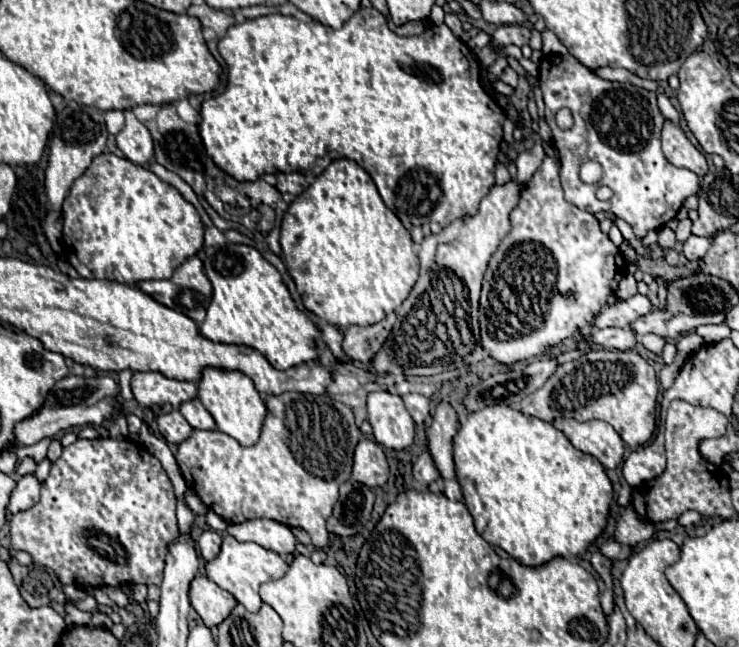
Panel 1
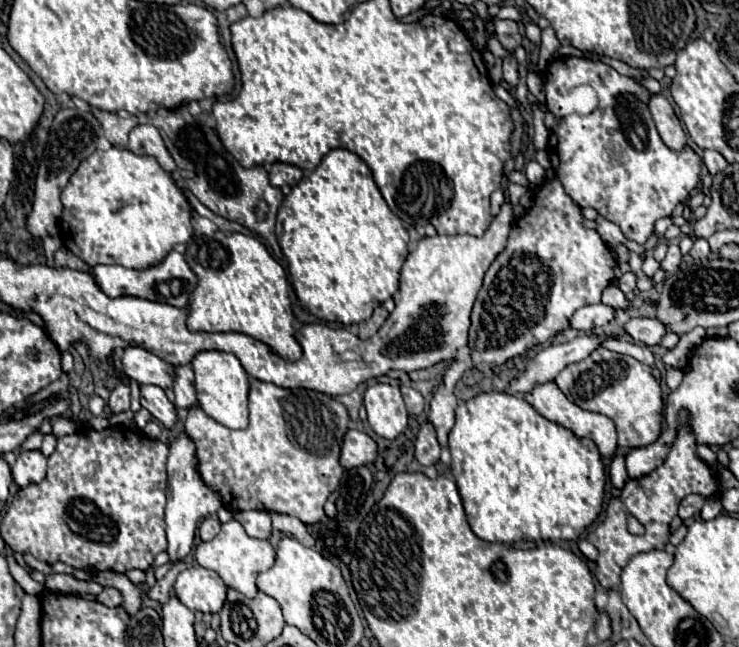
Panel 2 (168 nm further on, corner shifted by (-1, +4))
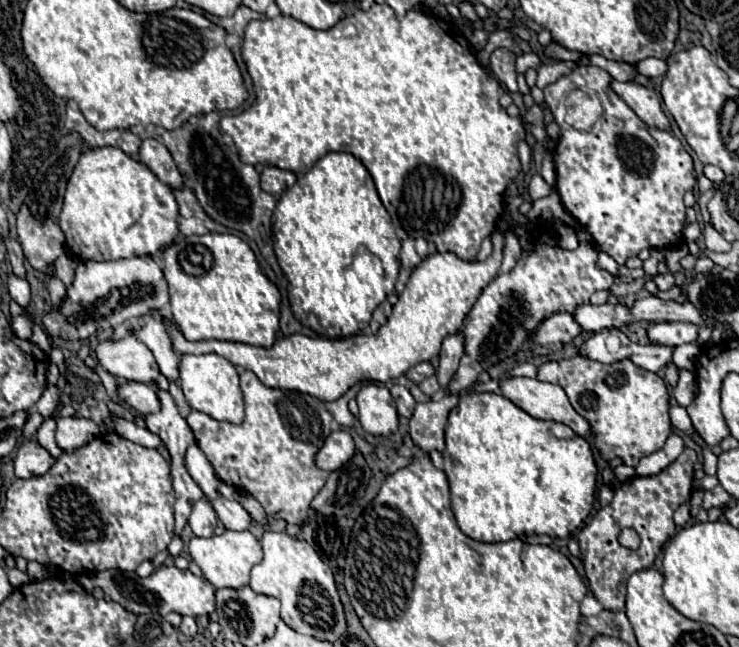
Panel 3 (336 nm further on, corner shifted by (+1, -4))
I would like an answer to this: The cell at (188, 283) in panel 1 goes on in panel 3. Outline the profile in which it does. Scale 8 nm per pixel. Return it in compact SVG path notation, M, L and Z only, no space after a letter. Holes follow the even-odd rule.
M131 257L121 261L83 261L77 267L73 287L59 313L43 317L51 335L63 339L89 339L97 329L131 323L151 311L161 311L169 305L169 285L163 267L153 257Z

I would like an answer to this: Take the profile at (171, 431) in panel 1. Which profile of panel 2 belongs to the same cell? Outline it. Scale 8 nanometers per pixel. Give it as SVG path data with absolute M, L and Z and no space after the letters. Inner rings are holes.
M141 385L141 407L145 407L165 427L175 427L175 405L167 399L165 391L157 385Z

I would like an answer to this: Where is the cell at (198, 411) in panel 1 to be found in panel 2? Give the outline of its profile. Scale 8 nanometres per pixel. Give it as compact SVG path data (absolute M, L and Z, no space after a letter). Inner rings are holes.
M175 365L173 369L175 369L175 381L173 381L175 405L183 407L183 409L189 409L189 407L197 405L191 365Z

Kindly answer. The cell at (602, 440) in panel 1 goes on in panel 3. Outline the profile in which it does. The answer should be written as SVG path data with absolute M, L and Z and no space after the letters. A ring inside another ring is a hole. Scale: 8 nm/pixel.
M515 377L501 381L503 395L535 419L553 419L569 425L579 437L593 439L589 421L585 421L571 407L565 391L559 385L543 383L539 379Z

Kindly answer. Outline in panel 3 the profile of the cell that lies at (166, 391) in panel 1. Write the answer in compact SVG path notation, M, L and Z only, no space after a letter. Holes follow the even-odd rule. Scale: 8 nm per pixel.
M133 335L121 341L105 341L95 353L105 371L125 381L157 383L161 375L157 361L153 361L153 353L149 353L149 349L145 349L145 345Z

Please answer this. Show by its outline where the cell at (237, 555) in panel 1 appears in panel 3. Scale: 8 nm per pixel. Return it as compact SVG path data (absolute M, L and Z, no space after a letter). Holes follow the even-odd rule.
M225 531L223 535L215 535L209 539L193 537L189 543L189 553L195 559L195 563L201 567L203 577L215 587L215 589L243 589L249 585L249 573L255 565L263 561L263 549L261 543L249 533L249 531Z

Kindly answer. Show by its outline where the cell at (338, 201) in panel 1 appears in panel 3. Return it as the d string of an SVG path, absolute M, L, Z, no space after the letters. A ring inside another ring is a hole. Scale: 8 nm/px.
M327 153L325 157L321 157L309 171L303 179L299 179L293 187L289 187L283 197L279 199L275 211L273 211L273 233L275 233L275 255L277 255L277 261L283 269L283 273L287 275L289 279L289 289L287 289L287 297L289 297L289 303L291 303L291 309L293 309L293 315L295 319L317 331L319 335L325 335L325 337L351 337L355 333L361 333L363 329L369 327L369 321L371 321L371 315L375 311L375 307L385 301L385 297L395 289L395 281L397 281L397 275L399 275L399 269L401 269L401 263L399 263L399 251L401 251L401 241L397 239L395 235L395 227L391 223L391 217L389 213L385 211L379 195L377 195L377 189L373 185L373 179L369 175L369 171L365 169L365 165L349 155L349 153Z

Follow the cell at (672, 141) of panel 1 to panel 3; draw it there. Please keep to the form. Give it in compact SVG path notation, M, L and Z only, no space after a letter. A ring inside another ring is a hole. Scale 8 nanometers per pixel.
M613 81L611 85L613 85L613 91L621 99L625 99L625 103L637 113L637 117L643 123L647 123L649 127L661 129L661 131L669 131L669 119L665 117L665 113L661 109L661 99L651 87L643 87L635 81L631 81L631 83Z

